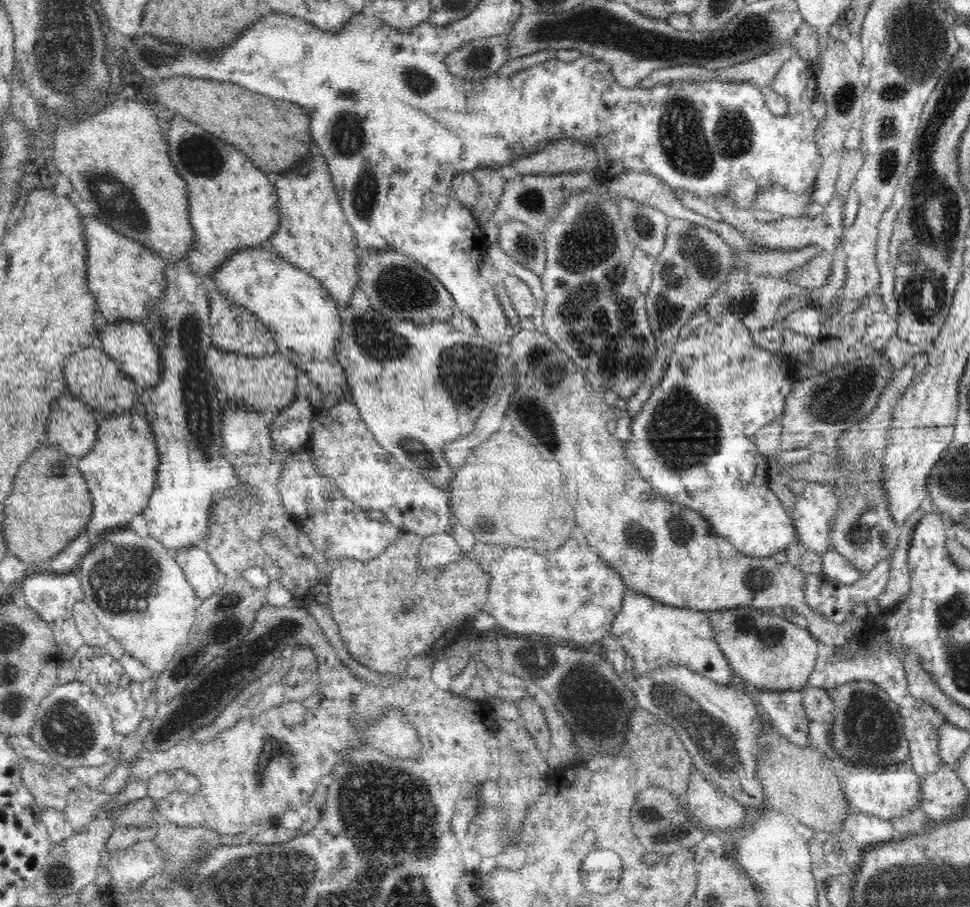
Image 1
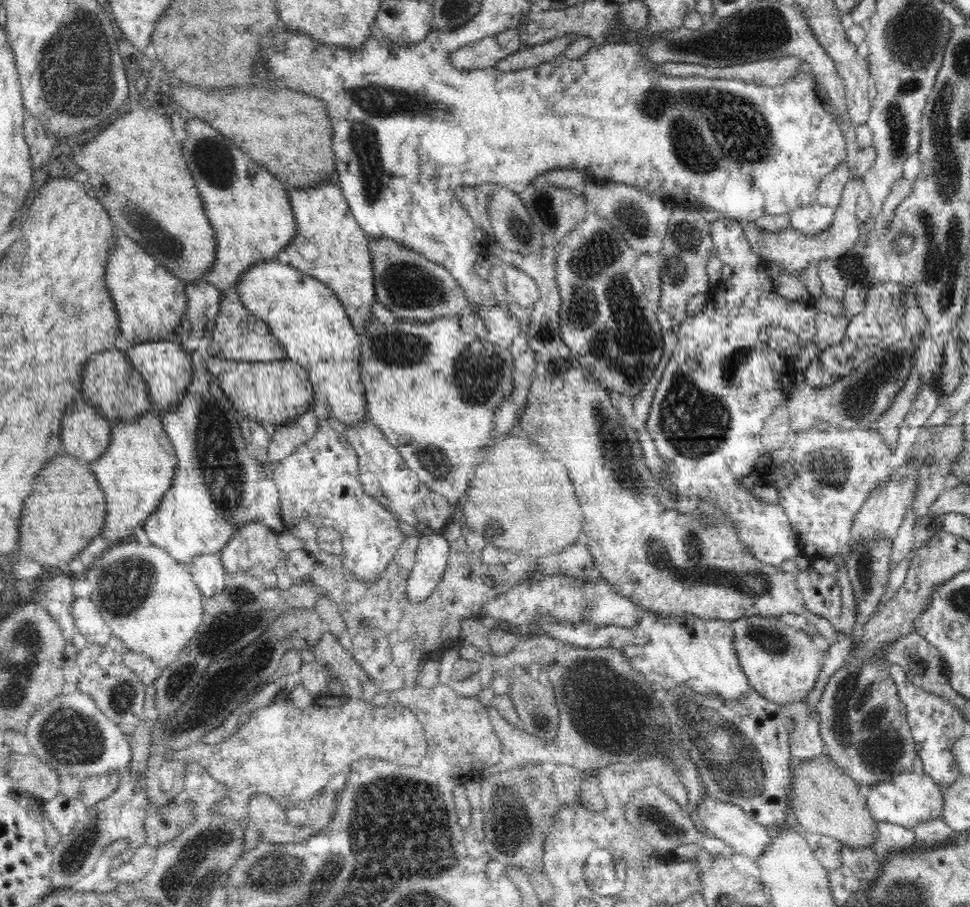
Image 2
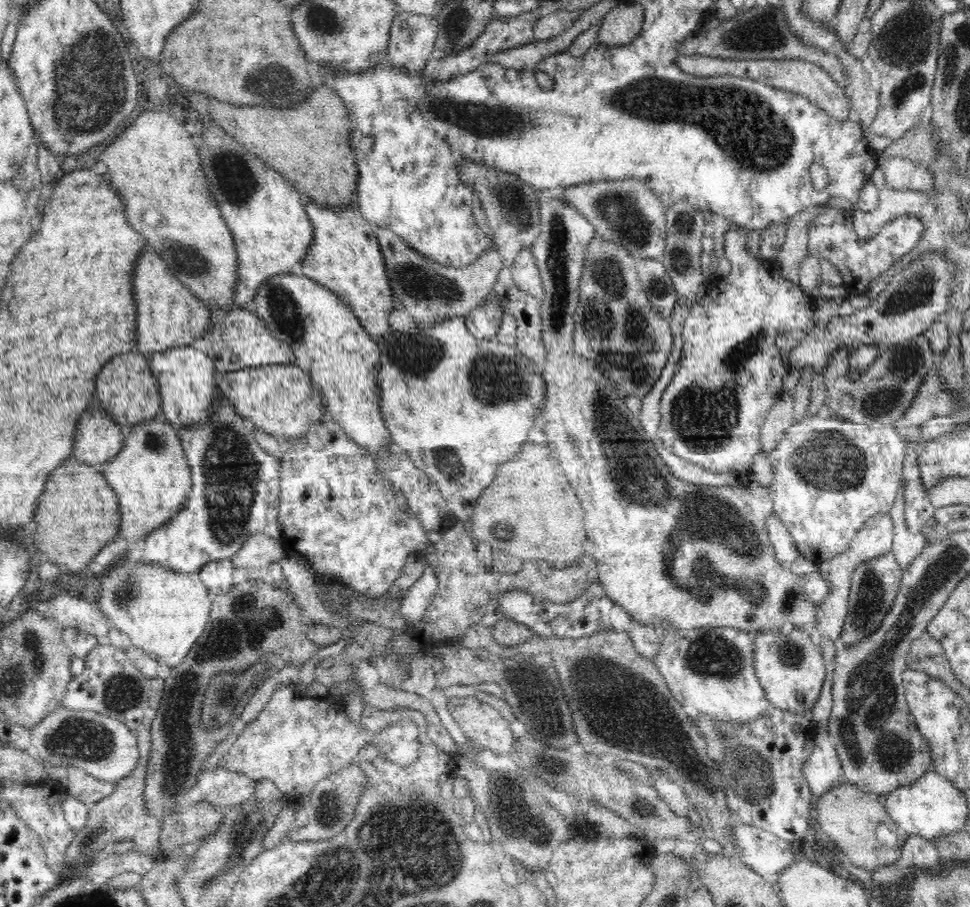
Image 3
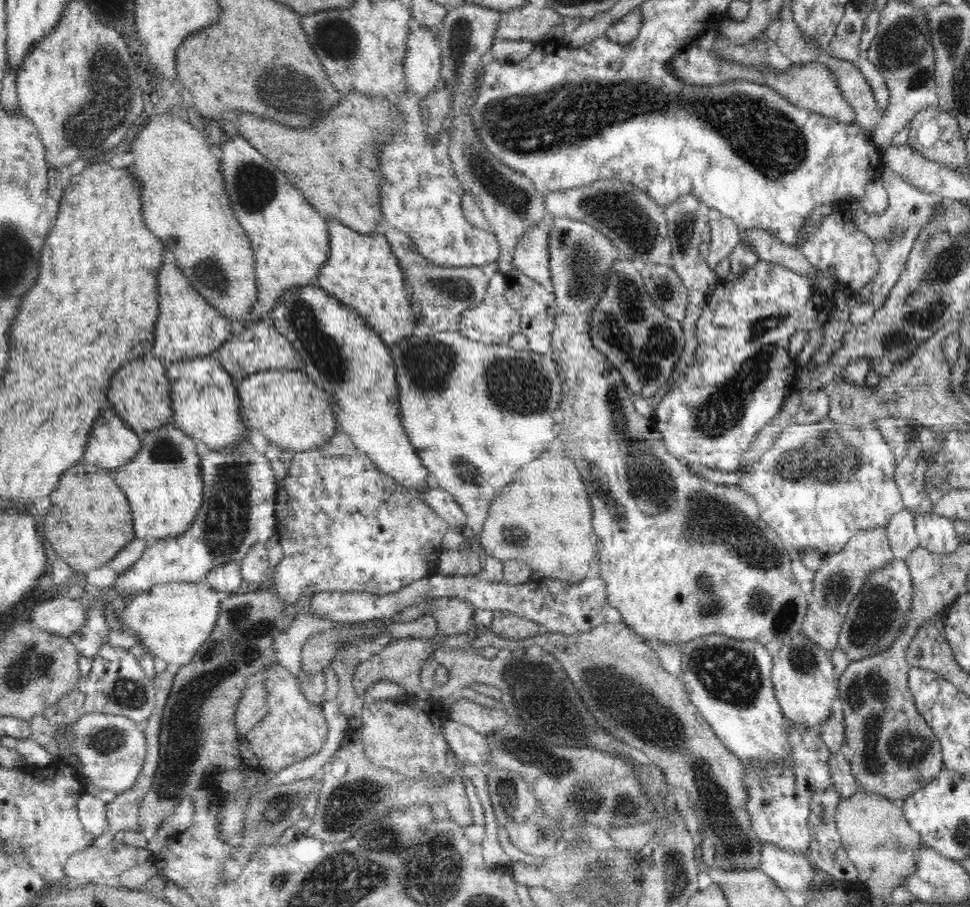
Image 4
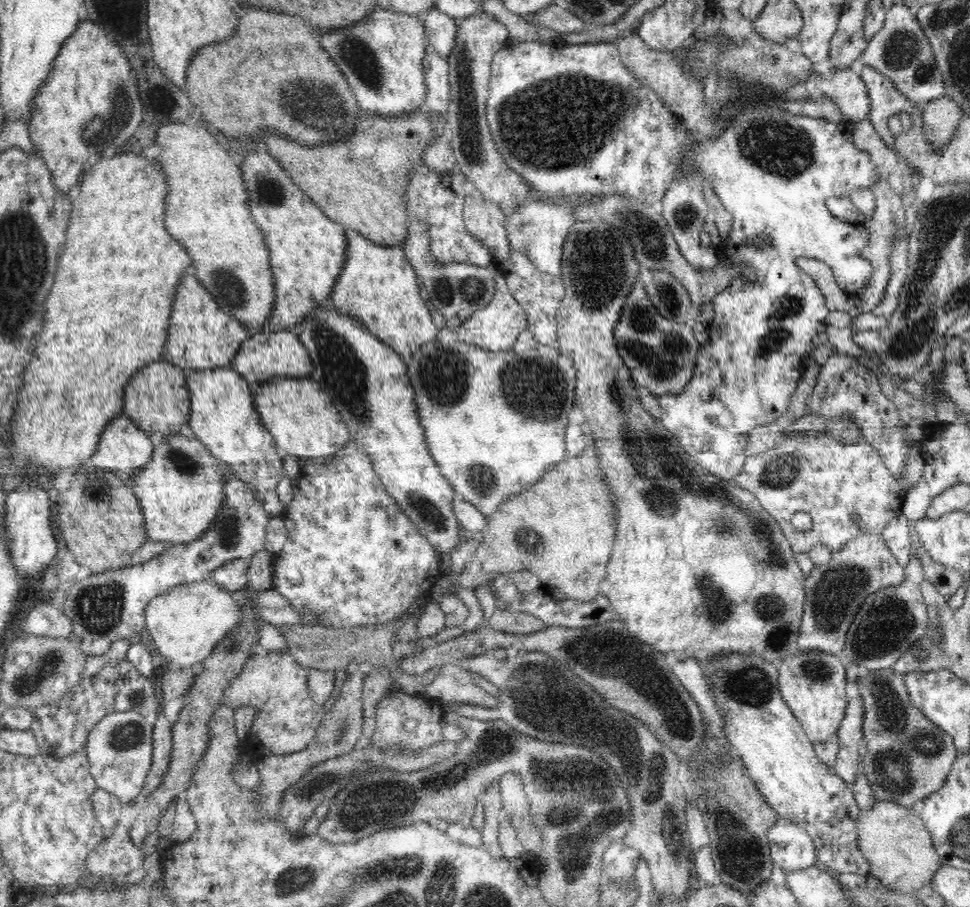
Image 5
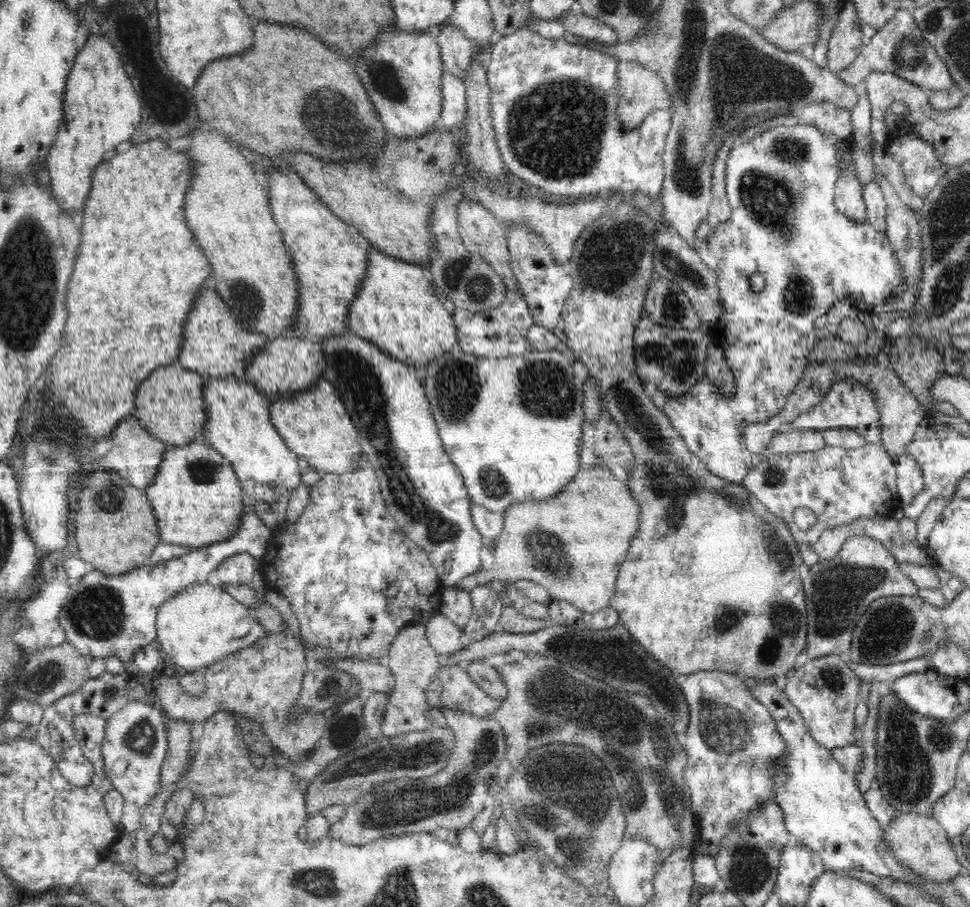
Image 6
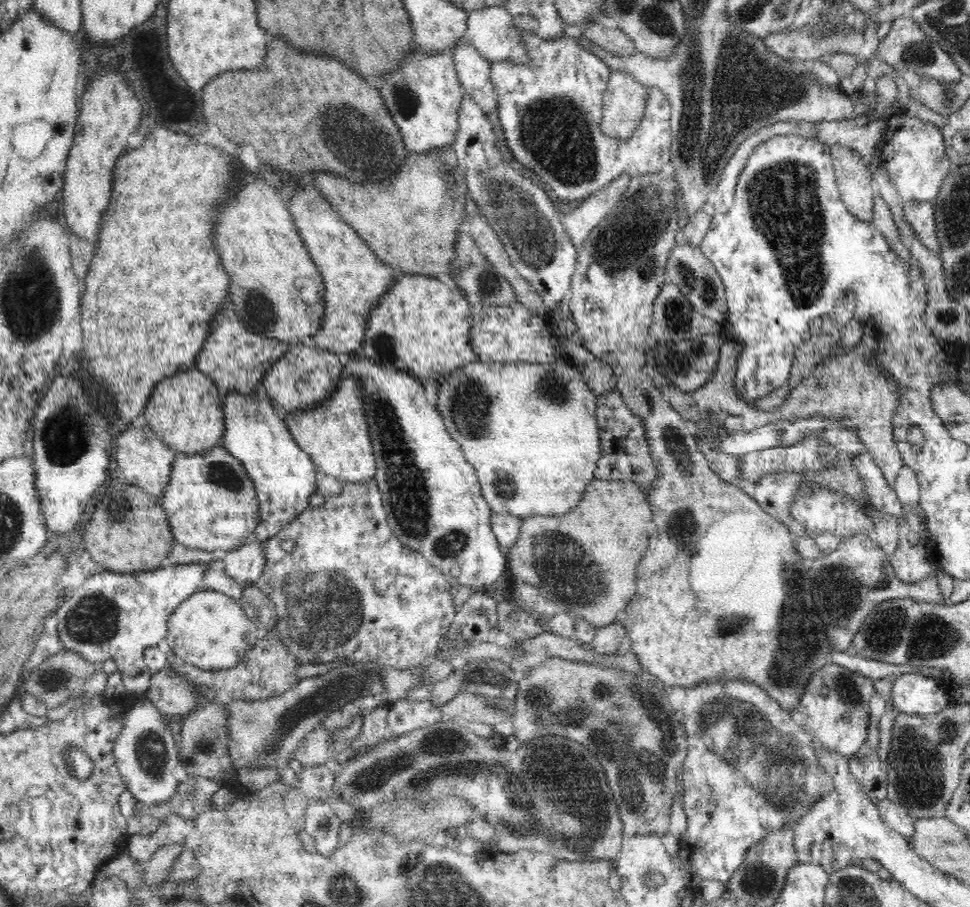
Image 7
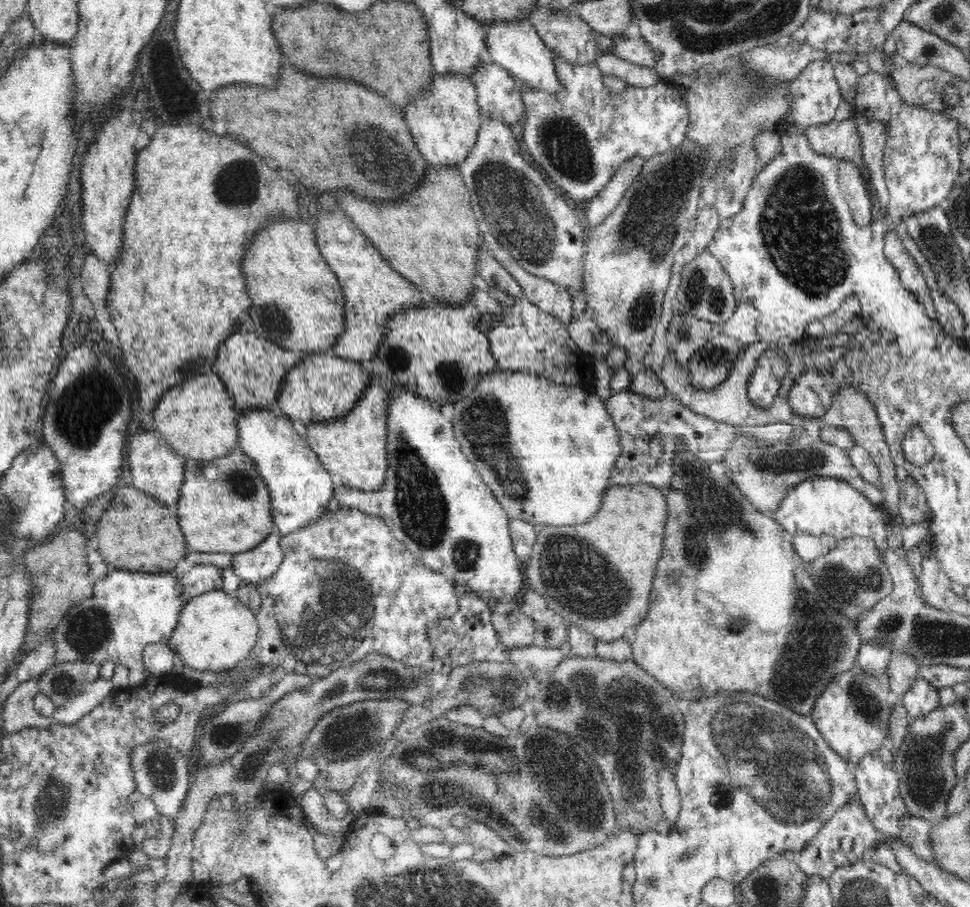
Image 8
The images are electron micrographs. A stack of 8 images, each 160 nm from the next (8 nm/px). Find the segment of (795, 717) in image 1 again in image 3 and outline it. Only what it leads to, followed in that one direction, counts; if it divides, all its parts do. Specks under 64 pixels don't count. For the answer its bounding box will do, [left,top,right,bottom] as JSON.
[803,728,845,797]

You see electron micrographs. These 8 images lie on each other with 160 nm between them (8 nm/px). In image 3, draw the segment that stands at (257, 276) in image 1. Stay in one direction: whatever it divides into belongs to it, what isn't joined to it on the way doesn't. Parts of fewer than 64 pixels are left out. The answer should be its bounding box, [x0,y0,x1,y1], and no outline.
[254,273,395,454]

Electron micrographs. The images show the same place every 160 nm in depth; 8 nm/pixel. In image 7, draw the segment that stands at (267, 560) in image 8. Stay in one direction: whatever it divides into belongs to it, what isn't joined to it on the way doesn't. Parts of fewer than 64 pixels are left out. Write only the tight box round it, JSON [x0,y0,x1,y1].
[223,525,269,585]

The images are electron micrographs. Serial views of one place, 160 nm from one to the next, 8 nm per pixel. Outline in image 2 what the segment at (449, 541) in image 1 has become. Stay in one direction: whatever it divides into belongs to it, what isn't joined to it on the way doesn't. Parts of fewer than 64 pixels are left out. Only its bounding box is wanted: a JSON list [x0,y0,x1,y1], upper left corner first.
[408,533,450,602]

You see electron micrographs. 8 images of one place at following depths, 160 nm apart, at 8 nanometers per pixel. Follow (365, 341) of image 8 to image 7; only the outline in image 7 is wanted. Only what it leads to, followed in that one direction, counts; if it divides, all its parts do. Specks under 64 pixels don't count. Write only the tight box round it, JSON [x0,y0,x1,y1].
[287,180,396,354]

